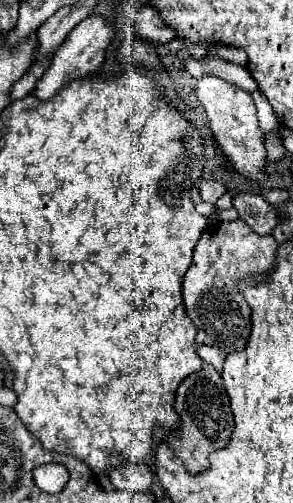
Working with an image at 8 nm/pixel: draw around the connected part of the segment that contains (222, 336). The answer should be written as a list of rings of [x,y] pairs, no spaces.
[[[242,220],[218,222],[202,232],[194,248],[192,266],[182,280],[186,312],[198,330],[196,344],[218,346],[226,354],[246,348],[252,328],[252,308],[242,296],[238,284],[242,280],[270,276],[276,266],[276,248],[272,236],[256,234]]]

